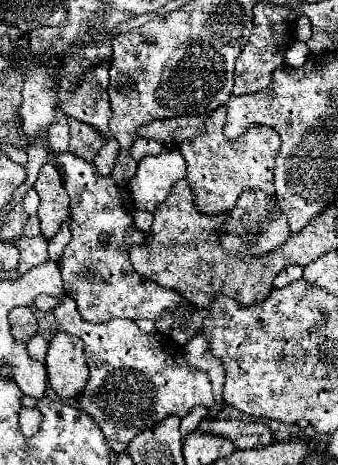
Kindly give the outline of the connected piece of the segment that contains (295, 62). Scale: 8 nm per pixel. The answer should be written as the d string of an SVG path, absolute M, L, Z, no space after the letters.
M299 41L299 43L293 43L293 45L287 49L287 53L285 53L285 63L291 65L291 67L301 67L301 65L305 63L307 55L309 55L307 43L301 43L301 41Z

